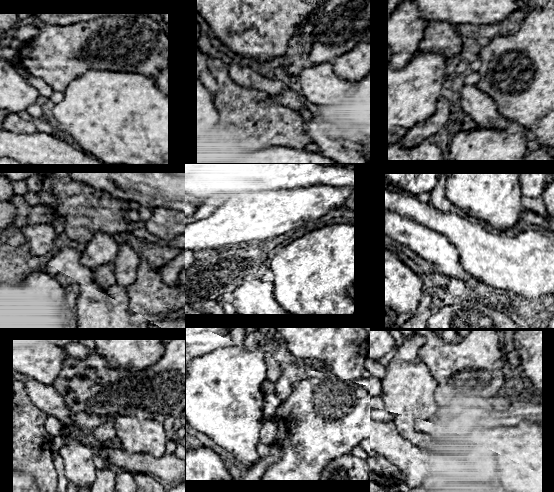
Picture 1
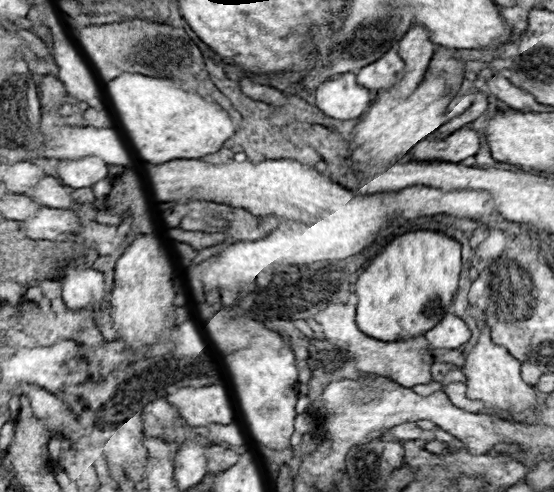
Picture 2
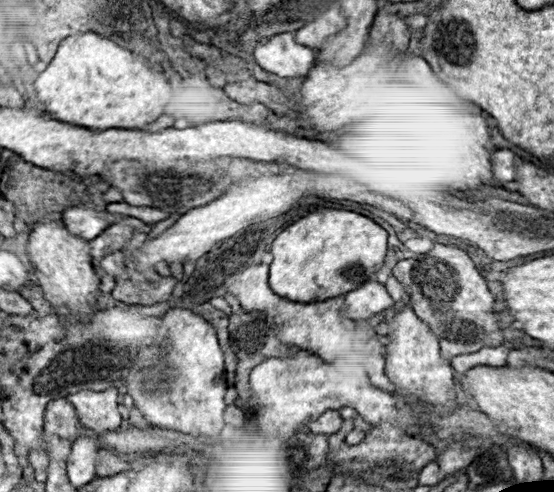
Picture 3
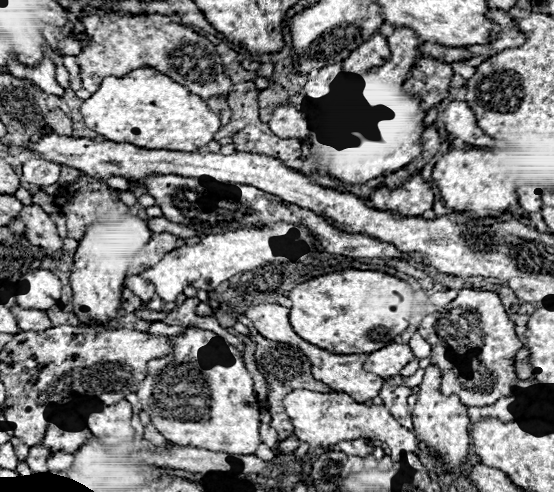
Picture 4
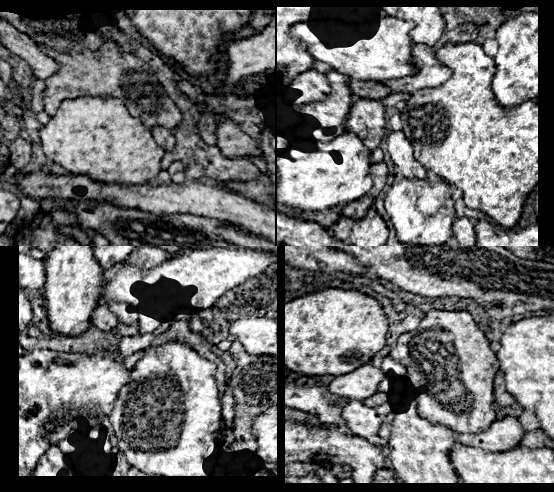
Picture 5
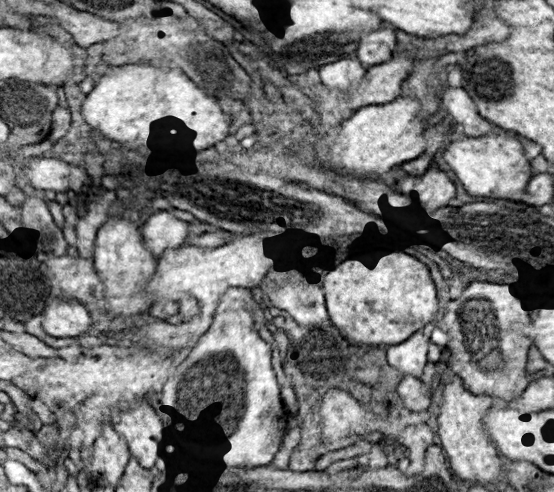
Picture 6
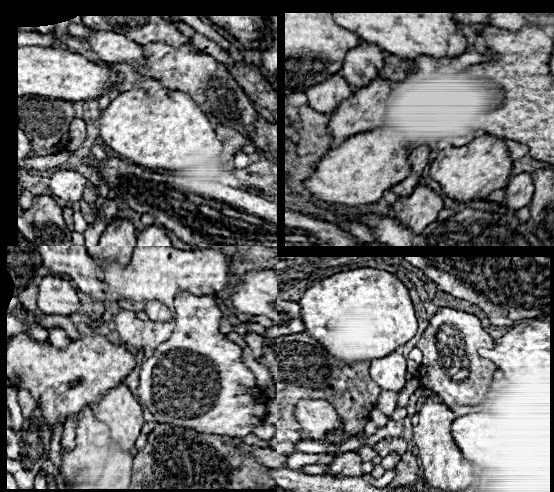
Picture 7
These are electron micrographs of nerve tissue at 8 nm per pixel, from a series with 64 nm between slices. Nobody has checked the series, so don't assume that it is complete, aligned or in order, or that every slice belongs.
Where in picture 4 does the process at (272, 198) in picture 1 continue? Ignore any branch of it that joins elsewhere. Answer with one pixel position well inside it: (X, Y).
(217, 258)

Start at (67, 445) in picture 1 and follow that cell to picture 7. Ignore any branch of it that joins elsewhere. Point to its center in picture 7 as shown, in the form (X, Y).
(84, 373)

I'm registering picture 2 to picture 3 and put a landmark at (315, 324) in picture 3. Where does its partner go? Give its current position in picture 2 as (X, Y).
(396, 359)

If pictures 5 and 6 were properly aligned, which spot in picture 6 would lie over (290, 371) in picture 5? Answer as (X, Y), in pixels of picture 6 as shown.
(351, 339)

